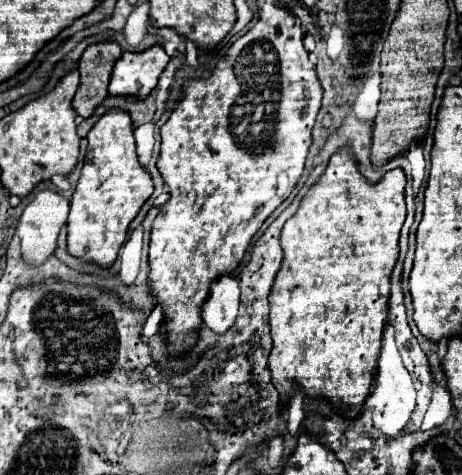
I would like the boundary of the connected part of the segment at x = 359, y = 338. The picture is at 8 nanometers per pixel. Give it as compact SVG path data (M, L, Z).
M340 147L340 151L336 151L330 161L326 171L320 175L320 179L308 189L308 193L302 197L300 207L296 211L296 215L292 215L284 229L282 229L282 251L284 251L284 259L280 265L280 271L274 277L272 283L272 293L268 295L270 299L270 329L272 329L272 353L270 353L270 371L272 371L272 383L274 387L280 391L280 399L286 403L292 395L292 383L298 383L308 395L312 397L326 397L332 401L332 405L336 409L344 409L342 413L348 417L356 417L362 409L364 399L368 397L368 387L370 387L370 379L374 375L374 369L378 365L378 357L380 357L380 337L382 337L382 329L386 323L386 315L388 315L388 293L390 293L390 273L394 269L394 263L398 259L398 237L400 237L400 229L404 225L404 217L406 217L406 203L404 203L404 187L406 187L406 175L402 169L392 169L388 171L380 181L370 183L356 167L356 161L352 159L352 147Z

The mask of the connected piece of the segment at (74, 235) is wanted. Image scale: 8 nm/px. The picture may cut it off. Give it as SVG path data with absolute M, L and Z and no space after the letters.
M110 109L88 133L84 167L70 201L68 215L68 251L84 261L110 267L118 249L126 241L130 221L138 215L144 201L152 195L150 173L138 163L134 125L128 111Z

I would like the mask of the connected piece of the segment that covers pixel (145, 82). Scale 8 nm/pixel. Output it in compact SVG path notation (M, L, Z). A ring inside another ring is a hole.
M152 45L140 53L124 51L114 65L110 77L110 93L138 95L138 99L144 99L156 87L168 61L170 57L162 45Z

